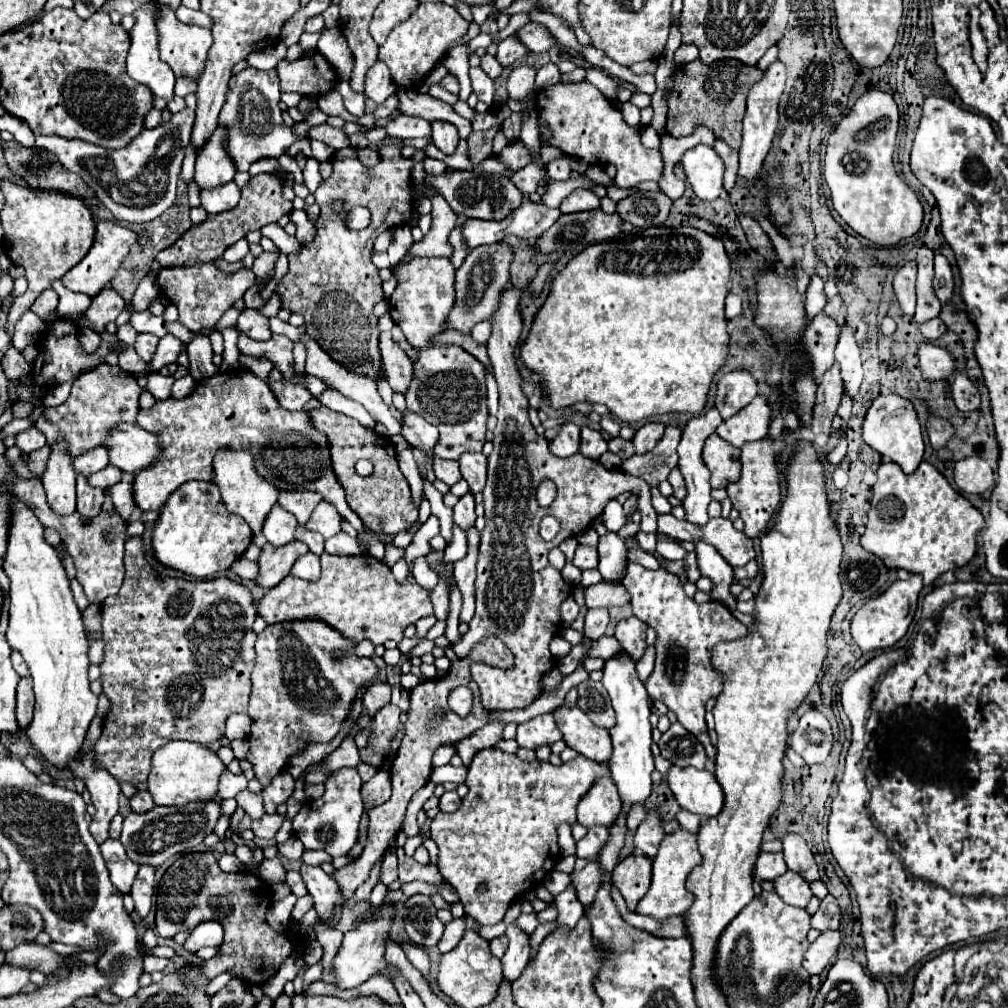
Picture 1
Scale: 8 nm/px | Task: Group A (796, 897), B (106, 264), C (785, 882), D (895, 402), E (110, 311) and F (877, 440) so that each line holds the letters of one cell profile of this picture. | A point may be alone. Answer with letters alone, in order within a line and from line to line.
A C
B
D F
E

